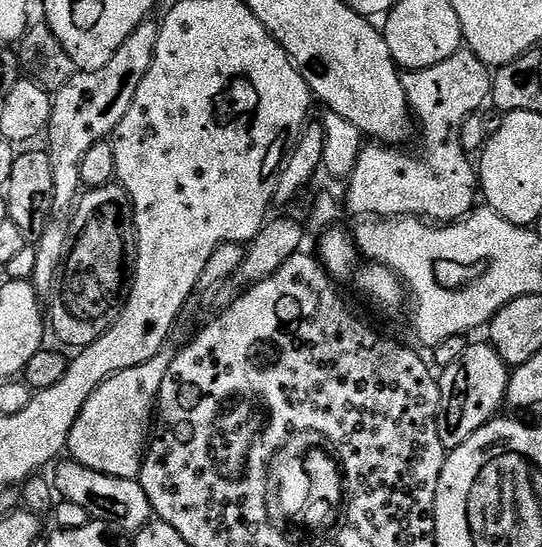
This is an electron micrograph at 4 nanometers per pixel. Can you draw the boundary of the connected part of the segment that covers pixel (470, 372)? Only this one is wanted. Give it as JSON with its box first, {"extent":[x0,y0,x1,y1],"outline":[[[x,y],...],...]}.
{"extent":[439,342,511,450],"outline":[[[488,342],[470,343],[463,354],[451,366],[447,366],[440,373],[441,413],[439,422],[439,442],[447,450],[463,446],[471,434],[479,431],[483,425],[489,423],[498,415],[497,412],[505,404],[505,395],[511,375],[510,365],[505,363],[499,353]]]}

